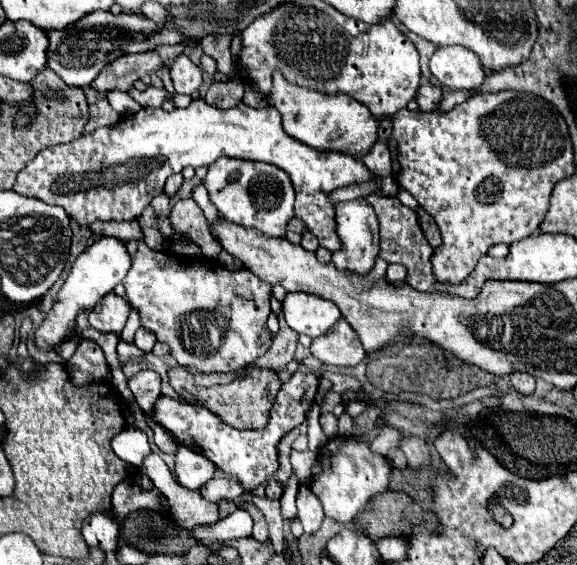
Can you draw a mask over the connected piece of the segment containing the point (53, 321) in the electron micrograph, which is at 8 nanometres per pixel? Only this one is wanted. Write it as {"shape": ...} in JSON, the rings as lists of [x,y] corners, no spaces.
{"shape":[[[103,236],[97,242],[93,242],[87,250],[83,250],[77,256],[77,260],[75,260],[65,284],[57,292],[57,300],[51,306],[47,318],[33,332],[37,348],[39,350],[51,350],[57,344],[61,344],[63,340],[71,338],[75,322],[77,322],[77,316],[81,312],[85,312],[85,310],[91,310],[105,294],[109,294],[125,278],[127,268],[131,268],[131,258],[127,256],[127,248],[125,248],[125,244],[119,238]]]}

